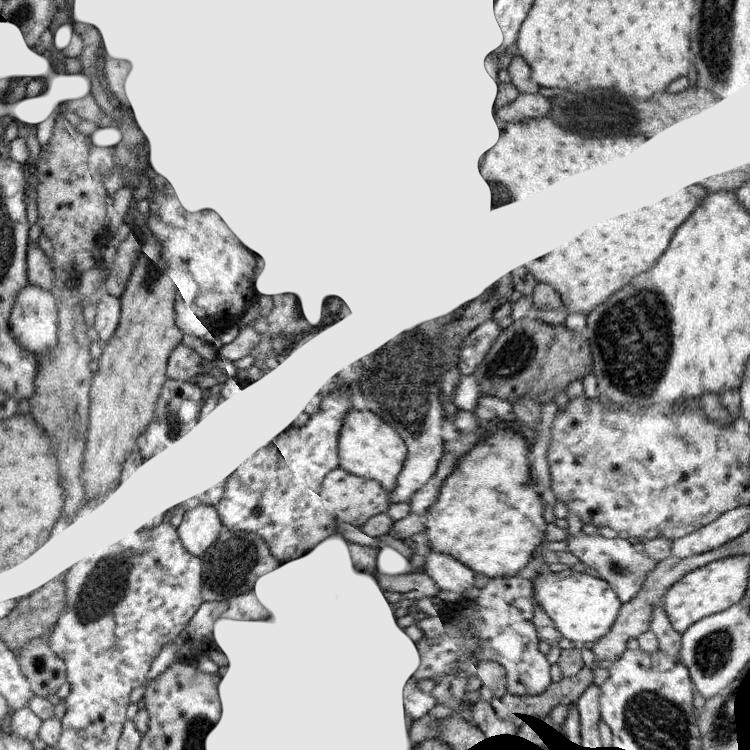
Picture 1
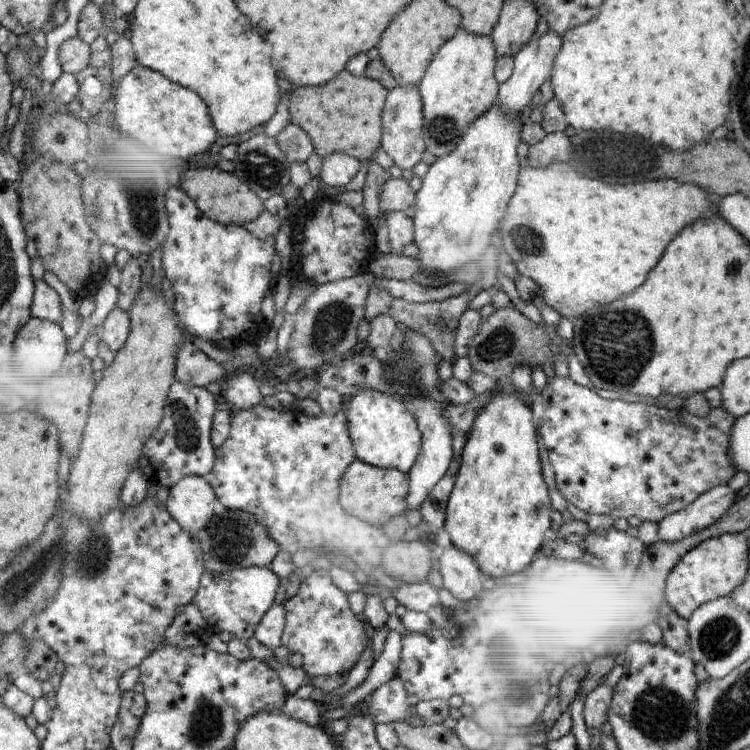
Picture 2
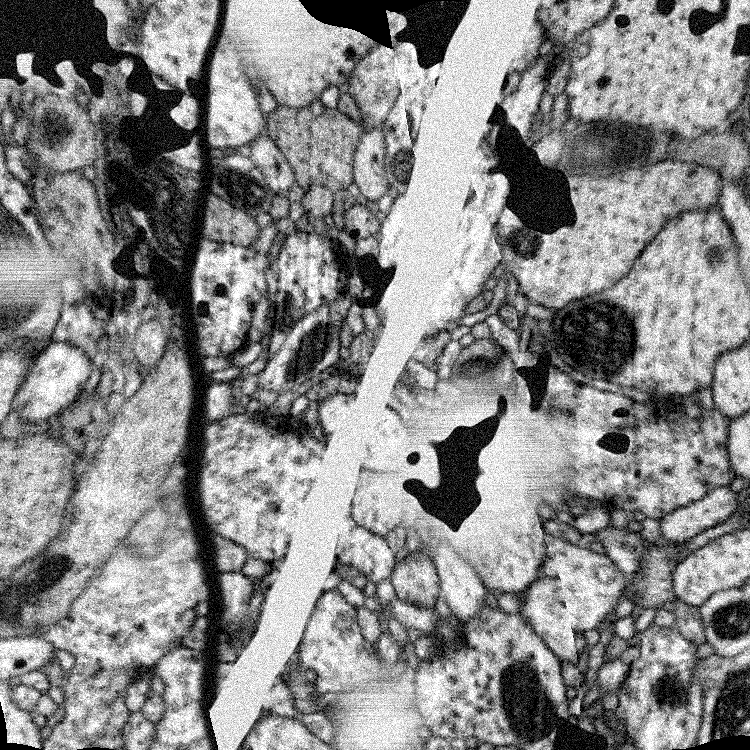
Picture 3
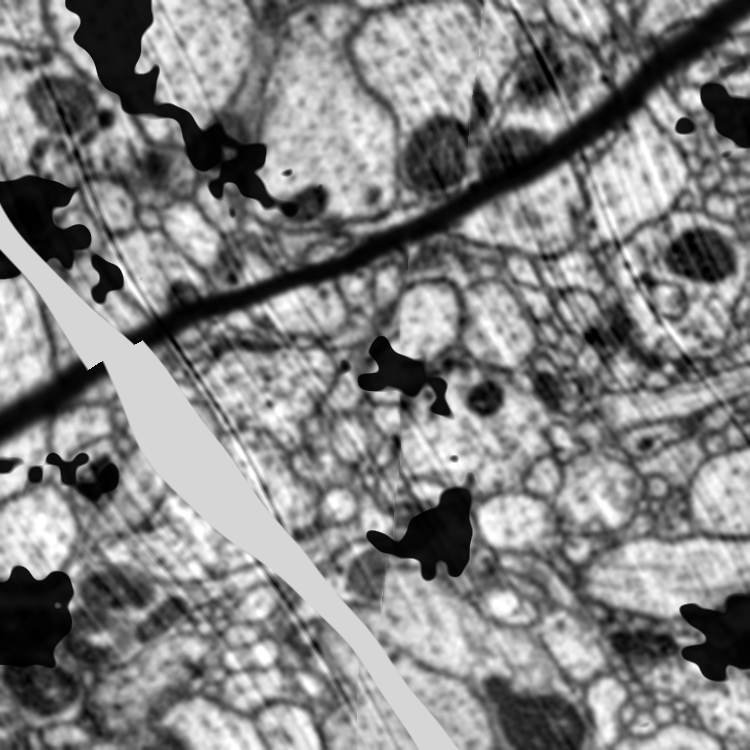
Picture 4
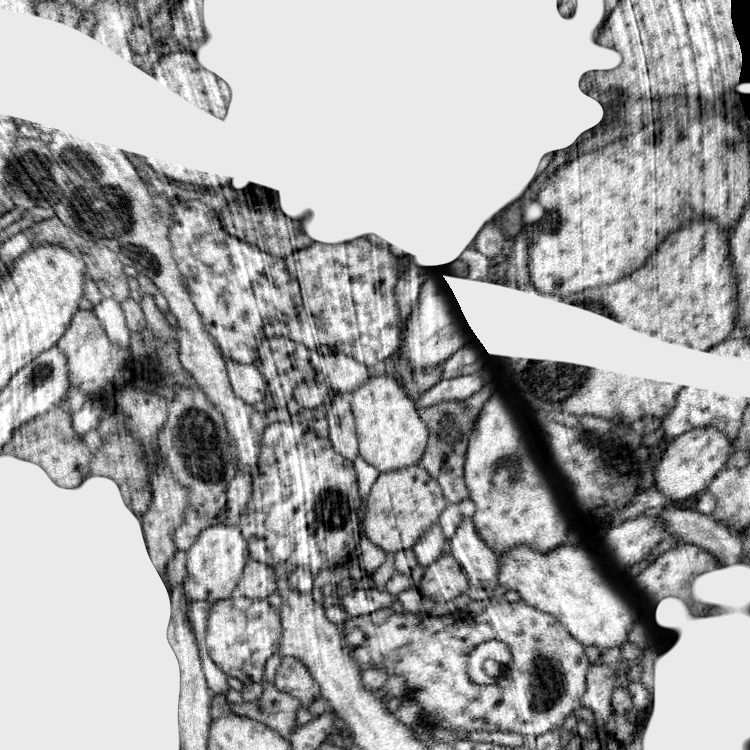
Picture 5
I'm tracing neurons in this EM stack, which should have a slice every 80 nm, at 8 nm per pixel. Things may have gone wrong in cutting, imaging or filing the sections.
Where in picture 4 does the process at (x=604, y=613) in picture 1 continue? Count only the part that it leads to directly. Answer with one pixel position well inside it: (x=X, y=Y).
(x=642, y=174)

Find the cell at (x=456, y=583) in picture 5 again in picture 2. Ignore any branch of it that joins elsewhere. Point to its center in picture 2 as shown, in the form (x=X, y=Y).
(x=410, y=562)

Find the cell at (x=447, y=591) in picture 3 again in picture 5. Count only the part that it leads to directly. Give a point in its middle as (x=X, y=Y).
(x=479, y=560)

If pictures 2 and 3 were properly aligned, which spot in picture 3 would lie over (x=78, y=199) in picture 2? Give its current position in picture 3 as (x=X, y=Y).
(x=101, y=204)

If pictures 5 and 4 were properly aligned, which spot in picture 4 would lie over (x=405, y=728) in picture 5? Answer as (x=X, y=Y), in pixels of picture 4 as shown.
(x=720, y=374)

